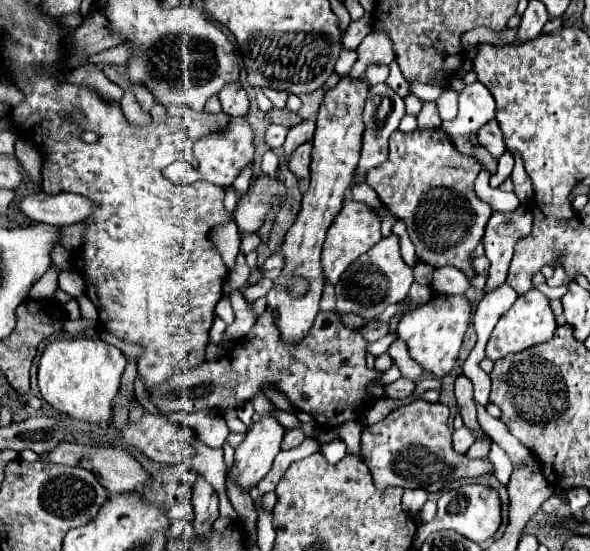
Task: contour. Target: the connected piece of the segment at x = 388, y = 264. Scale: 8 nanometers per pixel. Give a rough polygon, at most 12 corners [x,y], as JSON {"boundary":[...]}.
{"boundary":[[382,237],[336,283],[336,311],[376,321],[408,297],[412,269]]}

